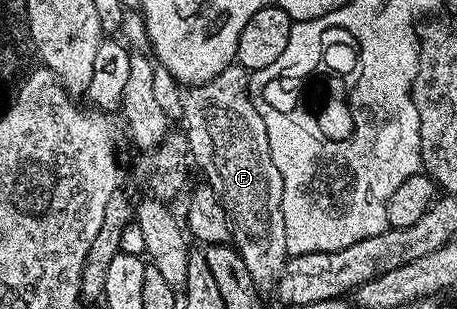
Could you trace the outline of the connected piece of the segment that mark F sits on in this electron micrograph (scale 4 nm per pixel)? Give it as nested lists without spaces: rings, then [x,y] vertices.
[[[233,63],[203,85],[190,86],[182,94],[183,118],[191,157],[203,172],[202,180],[210,185],[225,207],[231,222],[230,240],[245,259],[249,275],[259,291],[274,290],[287,267],[285,215],[281,211],[283,180],[269,151],[265,123],[253,107],[247,90],[248,70]]]

